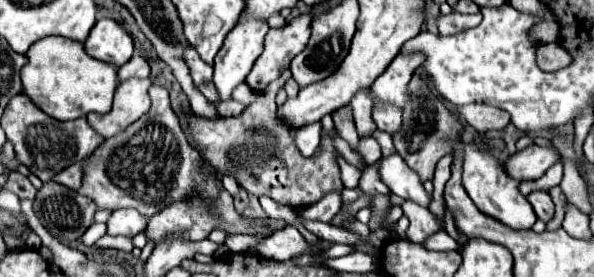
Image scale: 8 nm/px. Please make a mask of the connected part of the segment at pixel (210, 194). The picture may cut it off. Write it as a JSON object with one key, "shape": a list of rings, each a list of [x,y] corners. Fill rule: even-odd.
{"shape":[[[152,86],[150,98],[152,106],[148,114],[128,126],[122,134],[104,140],[102,146],[84,158],[84,176],[78,194],[90,198],[98,210],[114,212],[120,208],[134,208],[144,218],[152,218],[176,202],[198,196],[208,204],[210,216],[218,216],[216,200],[222,192],[222,180],[216,174],[206,172],[200,152],[190,146],[180,120],[170,106],[168,90]]]}

